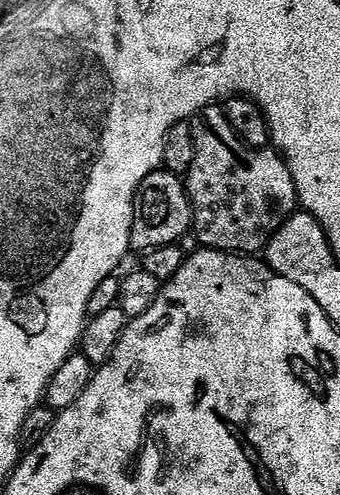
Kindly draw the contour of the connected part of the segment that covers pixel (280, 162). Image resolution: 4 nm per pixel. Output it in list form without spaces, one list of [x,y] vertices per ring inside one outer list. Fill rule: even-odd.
[[[220,105],[208,106],[191,119],[195,164],[184,175],[193,209],[192,233],[207,250],[257,256],[298,209],[293,173],[276,149],[252,150],[231,128]]]

